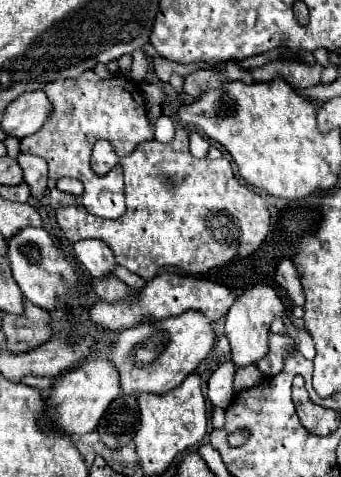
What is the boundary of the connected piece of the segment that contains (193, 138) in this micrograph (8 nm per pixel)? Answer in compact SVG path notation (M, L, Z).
M191 130L189 132L189 146L191 146L191 154L193 156L203 158L203 156L207 156L211 140L207 136L203 136L201 132L197 132L197 130Z

